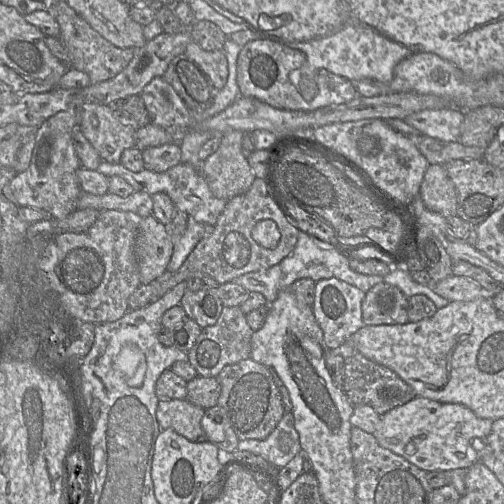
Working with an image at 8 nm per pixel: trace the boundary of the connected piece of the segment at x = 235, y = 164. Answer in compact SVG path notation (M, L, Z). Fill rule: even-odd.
M238 130L224 133L217 151L201 162L200 173L216 198L229 201L245 193L256 179L242 154L243 135Z

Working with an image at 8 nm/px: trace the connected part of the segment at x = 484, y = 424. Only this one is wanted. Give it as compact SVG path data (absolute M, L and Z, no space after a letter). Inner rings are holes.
M417 397L381 415L379 428L372 435L381 447L402 456L424 471L452 471L468 469L481 461L493 422L477 417L461 404L440 403Z

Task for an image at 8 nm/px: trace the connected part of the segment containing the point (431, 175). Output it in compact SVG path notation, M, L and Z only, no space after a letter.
M429 164L420 186L419 196L429 210L446 218L457 213L455 186L441 164Z

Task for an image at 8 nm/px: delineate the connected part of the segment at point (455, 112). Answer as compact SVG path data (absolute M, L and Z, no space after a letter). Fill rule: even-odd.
M457 108L425 109L403 120L422 134L443 141L457 142L465 111Z

